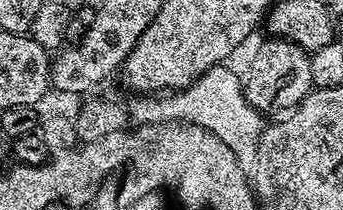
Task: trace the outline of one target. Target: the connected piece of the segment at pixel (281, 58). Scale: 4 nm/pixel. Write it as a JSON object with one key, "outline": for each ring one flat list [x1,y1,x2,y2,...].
{"outline":[[273,37,266,40,254,53,247,69,247,77,245,75,243,79,248,103,263,115,292,110,313,89,310,54,289,40,278,40]]}

